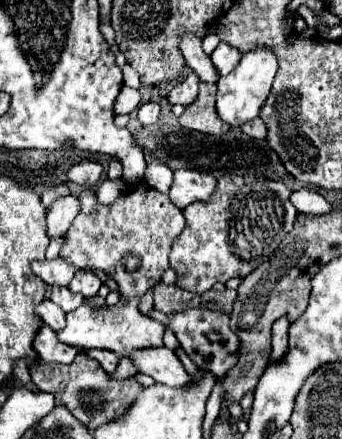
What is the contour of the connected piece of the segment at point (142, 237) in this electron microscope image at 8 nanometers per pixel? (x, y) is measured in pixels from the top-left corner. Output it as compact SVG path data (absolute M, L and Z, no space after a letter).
M141 180L133 188L125 190L125 194L121 194L109 206L101 204L93 190L83 190L77 198L81 204L81 212L77 214L75 222L71 224L71 228L65 234L65 244L61 248L61 256L67 258L75 268L101 268L101 270L109 272L107 276L111 276L119 284L119 288L121 288L119 292L127 298L141 296L147 288L155 286L161 280L163 272L169 268L167 256L169 256L175 236L179 236L185 228L185 218L183 218L181 210L169 200L169 196L147 186Z

